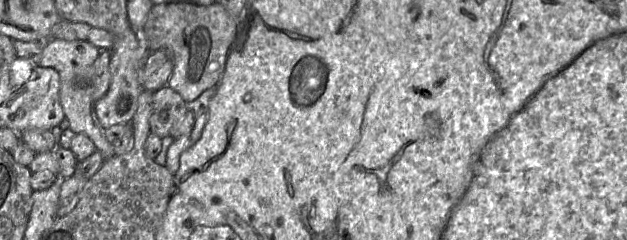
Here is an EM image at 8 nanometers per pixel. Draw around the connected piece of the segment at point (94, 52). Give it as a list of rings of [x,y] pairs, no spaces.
[[[49,39],[45,42],[41,59],[37,66],[55,69],[60,76],[60,102],[69,122],[69,129],[75,134],[88,136],[106,159],[115,156],[112,144],[103,133],[92,103],[94,91],[94,62],[100,54],[100,49],[86,41]]]

